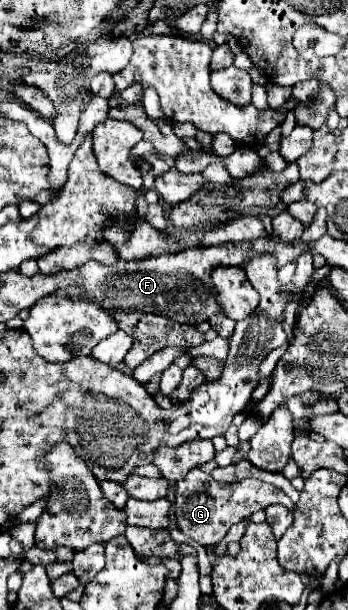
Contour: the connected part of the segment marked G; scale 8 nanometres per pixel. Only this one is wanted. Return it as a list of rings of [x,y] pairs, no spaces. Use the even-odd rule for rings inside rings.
[[[194,469],[190,475],[186,475],[186,479],[176,483],[178,529],[200,545],[214,545],[222,541],[234,523],[272,504],[284,505],[291,511],[295,509],[295,503],[283,491],[256,478],[246,478],[240,483],[218,483],[212,479],[212,475]]]

